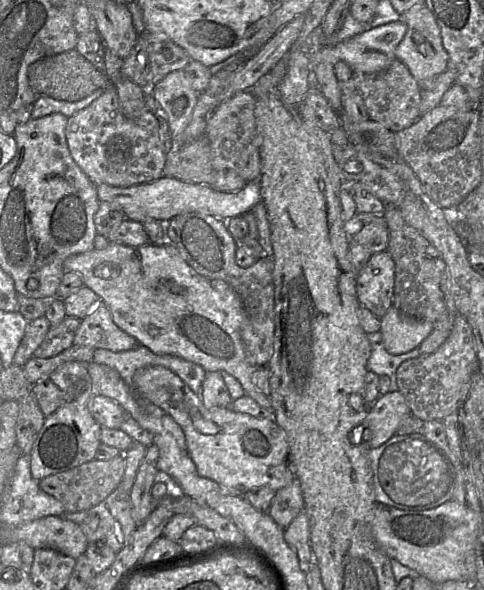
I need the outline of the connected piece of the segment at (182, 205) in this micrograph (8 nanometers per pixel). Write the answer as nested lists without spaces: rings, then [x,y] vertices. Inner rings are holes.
[[[163,176],[159,180],[130,187],[114,187],[106,184],[98,184],[97,195],[100,202],[110,202],[119,204],[128,220],[145,222],[155,219],[162,222],[185,213],[202,212],[216,216],[224,221],[229,218],[240,216],[245,218],[245,214],[262,202],[261,189],[258,180],[246,183],[237,192],[222,192],[215,190],[209,185],[191,183],[177,179],[175,177]]]

